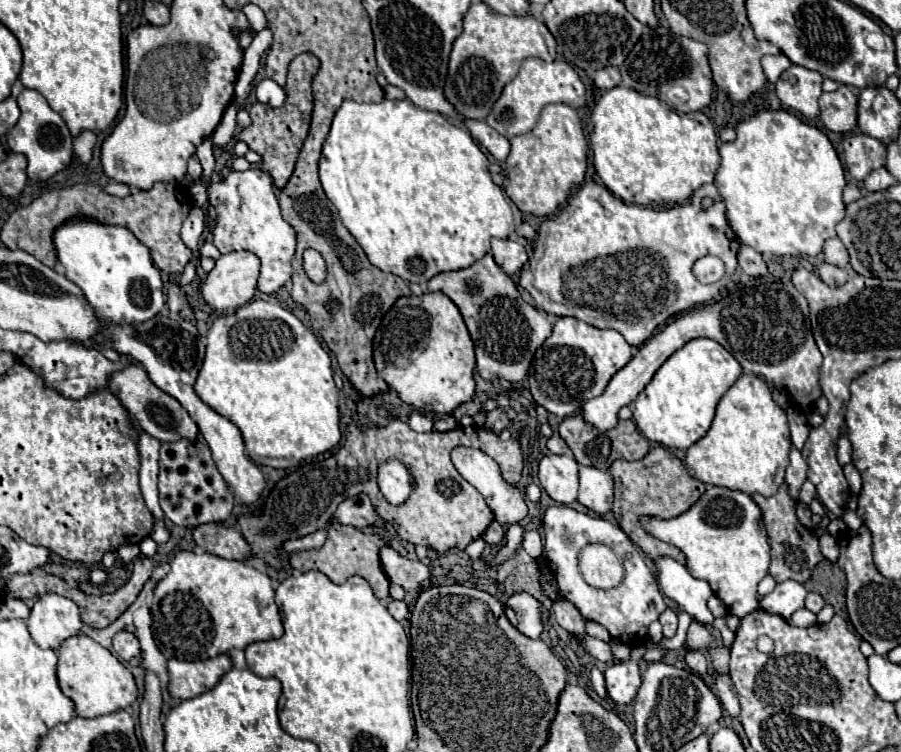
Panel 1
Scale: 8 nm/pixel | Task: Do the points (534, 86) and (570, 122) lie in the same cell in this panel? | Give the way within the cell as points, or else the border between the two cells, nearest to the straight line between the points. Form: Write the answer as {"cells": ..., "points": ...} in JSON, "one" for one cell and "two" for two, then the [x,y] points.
{"cells":"two","points":[[509,140],[512,137],[532,131],[537,125],[542,109],[546,105],[563,103],[580,111]]}

